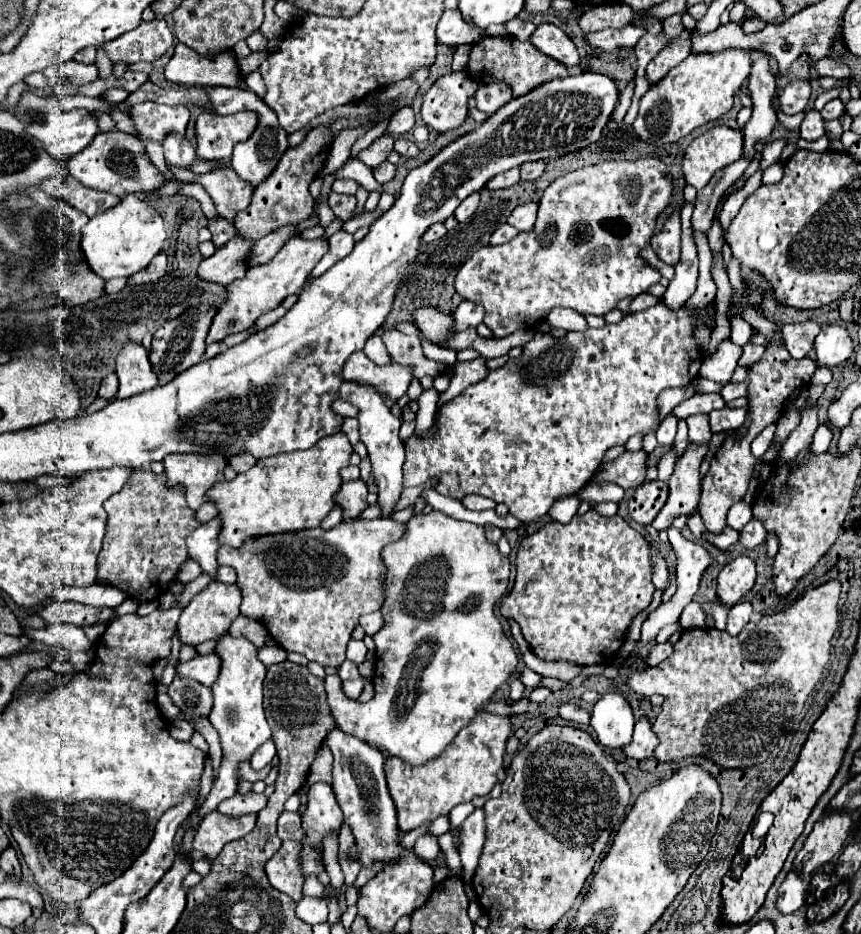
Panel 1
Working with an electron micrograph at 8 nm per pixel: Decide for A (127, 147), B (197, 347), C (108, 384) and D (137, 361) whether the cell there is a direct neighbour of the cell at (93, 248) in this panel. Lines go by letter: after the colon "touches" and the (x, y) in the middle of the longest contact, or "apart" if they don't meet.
A: touches (133, 194)
B: apart
C: apart
D: apart

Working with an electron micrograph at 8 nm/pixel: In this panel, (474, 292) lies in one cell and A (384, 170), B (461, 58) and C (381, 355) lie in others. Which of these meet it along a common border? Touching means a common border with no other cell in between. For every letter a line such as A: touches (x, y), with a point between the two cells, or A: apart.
A: apart
B: apart
C: apart

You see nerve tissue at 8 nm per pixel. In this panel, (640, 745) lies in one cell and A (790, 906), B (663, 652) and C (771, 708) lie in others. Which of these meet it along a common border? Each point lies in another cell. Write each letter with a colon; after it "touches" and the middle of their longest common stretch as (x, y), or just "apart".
A: apart
B: apart
C: touches (656, 737)

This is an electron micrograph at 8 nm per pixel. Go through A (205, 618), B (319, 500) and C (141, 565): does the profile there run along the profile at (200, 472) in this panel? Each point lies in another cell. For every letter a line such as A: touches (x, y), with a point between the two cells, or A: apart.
A: apart
B: touches (210, 488)
C: touches (181, 490)

